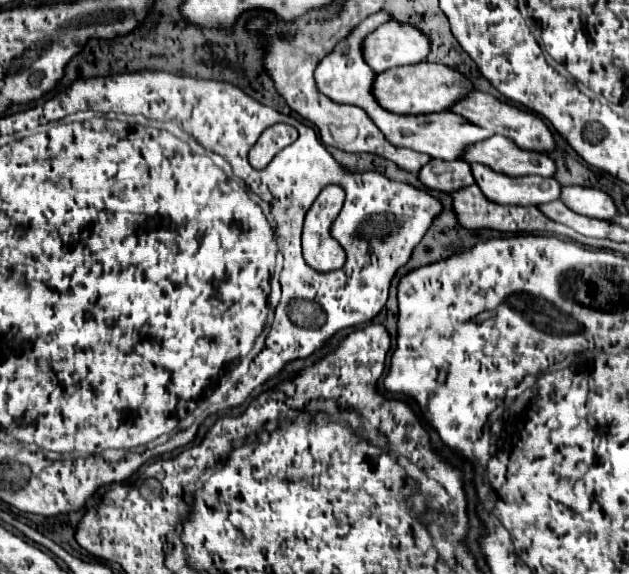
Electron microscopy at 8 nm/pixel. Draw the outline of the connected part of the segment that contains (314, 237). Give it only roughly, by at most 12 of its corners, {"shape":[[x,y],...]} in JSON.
{"shape":[[338,184],[310,208],[302,254],[316,272],[344,264],[330,222],[344,204]]}

